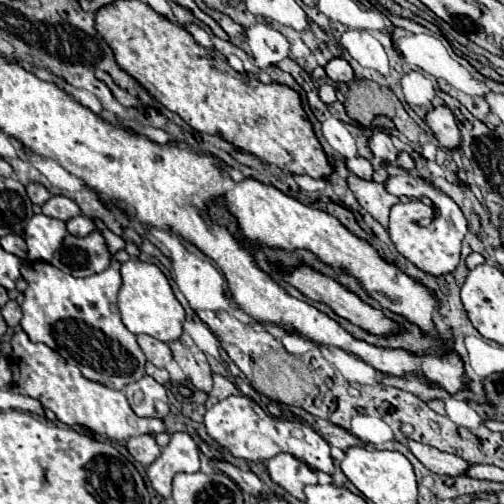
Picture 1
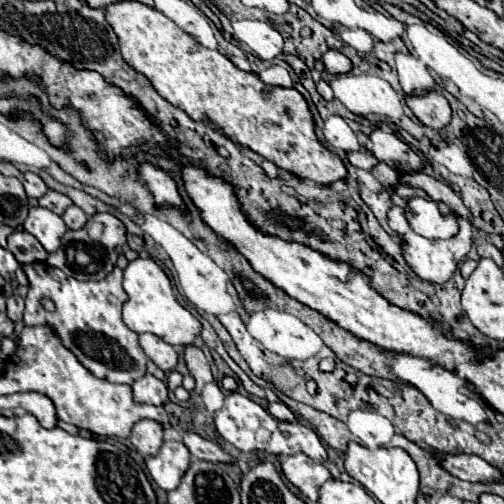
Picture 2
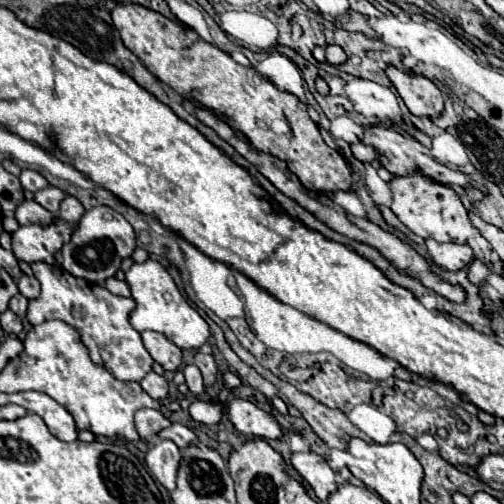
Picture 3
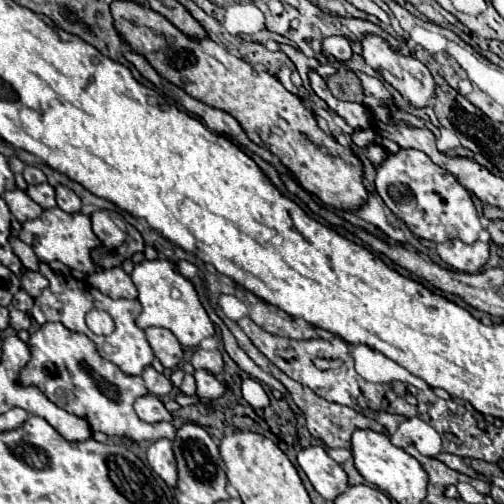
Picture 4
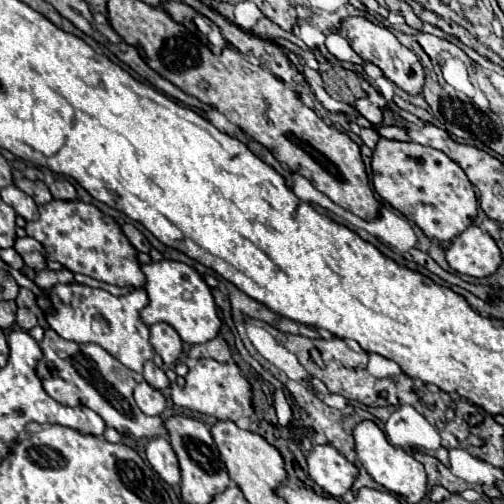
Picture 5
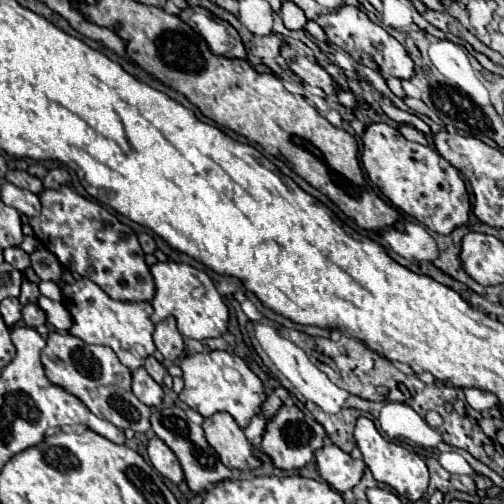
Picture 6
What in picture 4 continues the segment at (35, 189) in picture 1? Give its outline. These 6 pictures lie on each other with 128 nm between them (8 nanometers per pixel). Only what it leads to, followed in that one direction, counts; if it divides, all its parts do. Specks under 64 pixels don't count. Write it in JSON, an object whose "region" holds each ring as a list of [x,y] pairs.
{"region":[[[26,166],[26,170],[24,170],[24,180],[26,180],[28,184],[42,184],[42,182],[46,182],[46,176],[44,176],[44,172],[42,172],[40,168],[36,168],[36,166]]]}

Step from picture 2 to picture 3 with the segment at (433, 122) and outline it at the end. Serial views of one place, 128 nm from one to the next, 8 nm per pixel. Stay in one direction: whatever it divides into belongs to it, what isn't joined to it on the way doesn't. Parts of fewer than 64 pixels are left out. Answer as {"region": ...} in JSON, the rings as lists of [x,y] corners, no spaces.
{"region":[[[390,66],[386,74],[414,116],[436,118],[444,112],[444,94],[432,80],[420,74],[406,74],[394,66]]]}

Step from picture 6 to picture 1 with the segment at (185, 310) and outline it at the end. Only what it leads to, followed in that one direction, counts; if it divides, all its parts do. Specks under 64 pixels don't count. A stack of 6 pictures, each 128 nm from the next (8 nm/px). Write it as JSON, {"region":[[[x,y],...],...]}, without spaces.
{"region":[[[128,260],[120,266],[122,272],[122,288],[118,292],[118,308],[124,326],[132,334],[148,334],[162,342],[174,342],[182,334],[182,320],[184,320],[184,308],[172,294],[172,288],[166,280],[166,276],[148,262],[140,260]]]}

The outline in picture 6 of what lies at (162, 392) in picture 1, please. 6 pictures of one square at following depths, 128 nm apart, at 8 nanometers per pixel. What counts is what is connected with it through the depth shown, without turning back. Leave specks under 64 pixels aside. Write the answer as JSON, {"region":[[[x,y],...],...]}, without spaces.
{"region":[[[148,356],[146,358],[146,364],[144,364],[144,368],[146,368],[146,372],[158,382],[158,384],[162,384],[162,378],[164,378],[164,374],[166,374],[166,370],[162,368],[162,364],[154,358],[154,356]]]}

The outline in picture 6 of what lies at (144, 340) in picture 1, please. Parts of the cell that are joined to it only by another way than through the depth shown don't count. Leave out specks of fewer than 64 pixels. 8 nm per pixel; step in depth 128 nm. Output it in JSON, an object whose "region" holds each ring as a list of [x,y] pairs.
{"region":[[[172,316],[170,318],[164,318],[162,322],[156,324],[152,338],[154,338],[156,348],[162,352],[162,356],[166,360],[176,362],[176,360],[182,358],[182,354],[184,354],[184,338],[178,332],[176,320]]]}

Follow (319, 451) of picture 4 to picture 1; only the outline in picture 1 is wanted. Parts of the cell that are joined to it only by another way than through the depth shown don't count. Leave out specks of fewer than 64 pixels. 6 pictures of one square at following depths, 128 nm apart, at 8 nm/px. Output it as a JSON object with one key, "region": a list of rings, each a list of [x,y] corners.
{"region":[[[276,454],[266,462],[266,470],[274,484],[298,500],[306,500],[304,486],[316,484],[316,472],[304,462],[296,460],[292,454]]]}

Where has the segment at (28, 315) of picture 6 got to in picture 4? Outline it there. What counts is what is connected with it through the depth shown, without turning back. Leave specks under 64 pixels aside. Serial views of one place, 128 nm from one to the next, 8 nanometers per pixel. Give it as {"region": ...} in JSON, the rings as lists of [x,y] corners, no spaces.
{"region":[[[10,306],[10,326],[14,330],[28,330],[30,328],[30,316],[26,312],[20,312]]]}

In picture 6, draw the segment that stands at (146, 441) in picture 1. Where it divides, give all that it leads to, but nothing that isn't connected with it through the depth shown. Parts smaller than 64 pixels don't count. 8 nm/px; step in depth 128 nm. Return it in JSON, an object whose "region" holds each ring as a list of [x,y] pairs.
{"region":[[[138,368],[138,370],[134,370],[132,374],[134,374],[132,392],[136,394],[136,398],[138,398],[140,402],[144,402],[146,406],[150,406],[150,408],[160,406],[160,402],[162,402],[162,388],[160,388],[160,384],[156,384],[156,382],[148,376],[148,372],[146,372],[144,368]]]}

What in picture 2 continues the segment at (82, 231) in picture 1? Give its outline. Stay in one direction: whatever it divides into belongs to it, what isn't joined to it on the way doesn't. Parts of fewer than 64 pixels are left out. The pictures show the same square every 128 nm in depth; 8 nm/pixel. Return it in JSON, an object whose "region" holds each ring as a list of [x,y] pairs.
{"region":[[[70,206],[66,212],[64,212],[64,216],[62,216],[62,220],[66,222],[66,226],[70,228],[70,230],[78,230],[78,228],[82,228],[84,224],[86,224],[86,214],[78,208],[78,206]]]}

